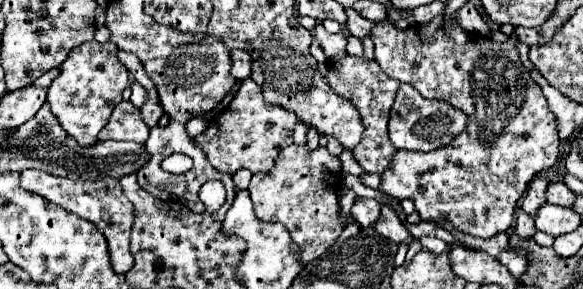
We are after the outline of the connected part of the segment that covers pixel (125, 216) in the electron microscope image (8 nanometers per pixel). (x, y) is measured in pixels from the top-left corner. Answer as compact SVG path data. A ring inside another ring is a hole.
M26 170L20 172L20 186L28 192L34 192L42 198L46 198L52 204L58 204L60 208L78 214L80 218L86 218L96 224L96 228L106 236L108 248L110 248L110 258L112 258L112 268L114 272L128 272L134 266L132 254L128 250L128 240L130 240L130 228L134 220L134 208L130 200L124 196L120 182L112 178L102 178L98 182L74 182L68 178L56 178L46 172L34 172Z

